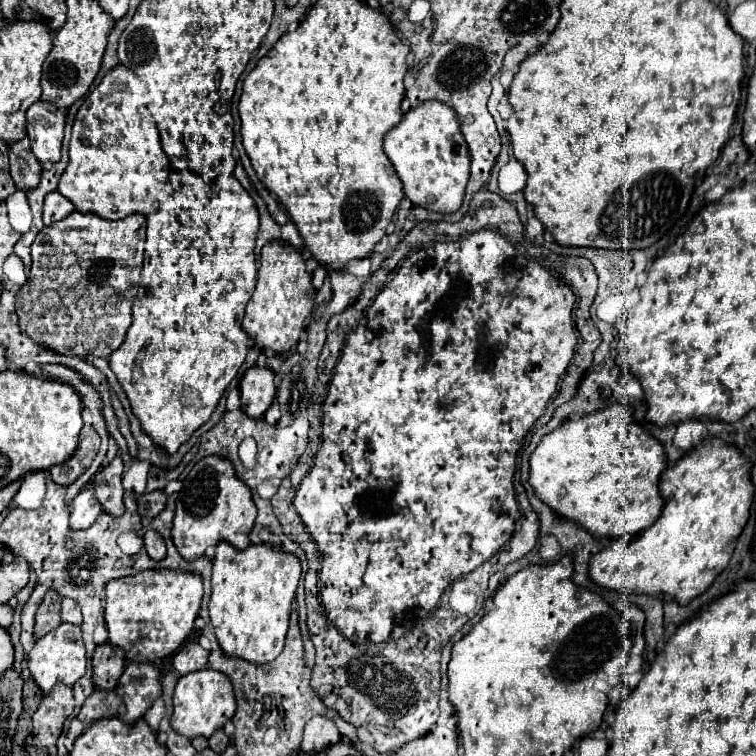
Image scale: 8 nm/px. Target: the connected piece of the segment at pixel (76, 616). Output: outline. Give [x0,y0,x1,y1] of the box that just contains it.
[62,597,82,625]

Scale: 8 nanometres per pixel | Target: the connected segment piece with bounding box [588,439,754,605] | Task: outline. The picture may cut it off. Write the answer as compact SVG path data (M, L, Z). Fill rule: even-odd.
M704 439L692 453L670 465L660 479L664 507L652 527L636 541L616 541L590 559L590 579L624 595L670 597L688 605L728 567L736 541L748 521L752 501L750 465L738 449L720 439Z

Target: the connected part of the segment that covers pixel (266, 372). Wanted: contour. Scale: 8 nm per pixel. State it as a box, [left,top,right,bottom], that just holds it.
[240,367,276,419]

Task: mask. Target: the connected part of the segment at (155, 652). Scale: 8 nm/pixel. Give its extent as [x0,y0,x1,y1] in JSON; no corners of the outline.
[104,571,202,661]

